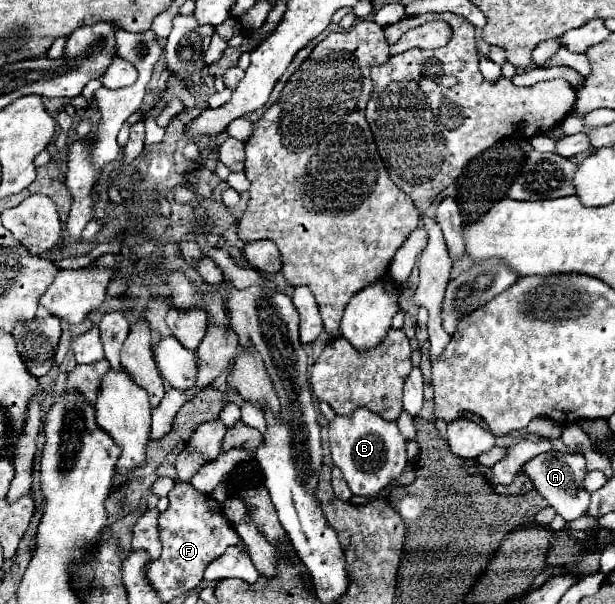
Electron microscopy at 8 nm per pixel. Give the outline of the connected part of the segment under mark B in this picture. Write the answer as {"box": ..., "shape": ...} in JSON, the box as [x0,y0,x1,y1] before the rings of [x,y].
{"box":[329,408,407,496],"shape":[[[359,408],[351,416],[335,416],[329,422],[329,448],[333,462],[343,472],[349,490],[357,496],[375,496],[399,478],[407,464],[405,442],[407,440],[399,434],[397,424],[385,422],[367,408]]]}

